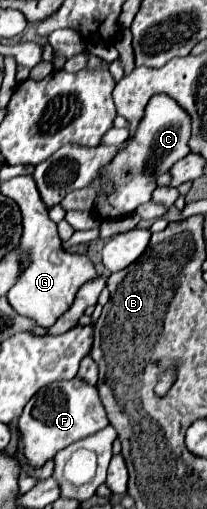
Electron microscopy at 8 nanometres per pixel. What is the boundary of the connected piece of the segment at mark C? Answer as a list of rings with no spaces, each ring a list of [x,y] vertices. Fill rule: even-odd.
[[[155,94],[147,108],[143,118],[137,124],[137,130],[133,136],[127,138],[125,148],[121,148],[109,164],[105,164],[99,172],[99,176],[89,184],[95,192],[95,210],[97,214],[105,218],[121,218],[125,214],[131,214],[139,204],[145,204],[151,200],[153,190],[157,188],[157,176],[171,170],[175,162],[185,158],[191,138],[191,116],[187,110],[183,110],[171,96],[167,94]],[[105,182],[113,184],[113,192],[105,194]]]

